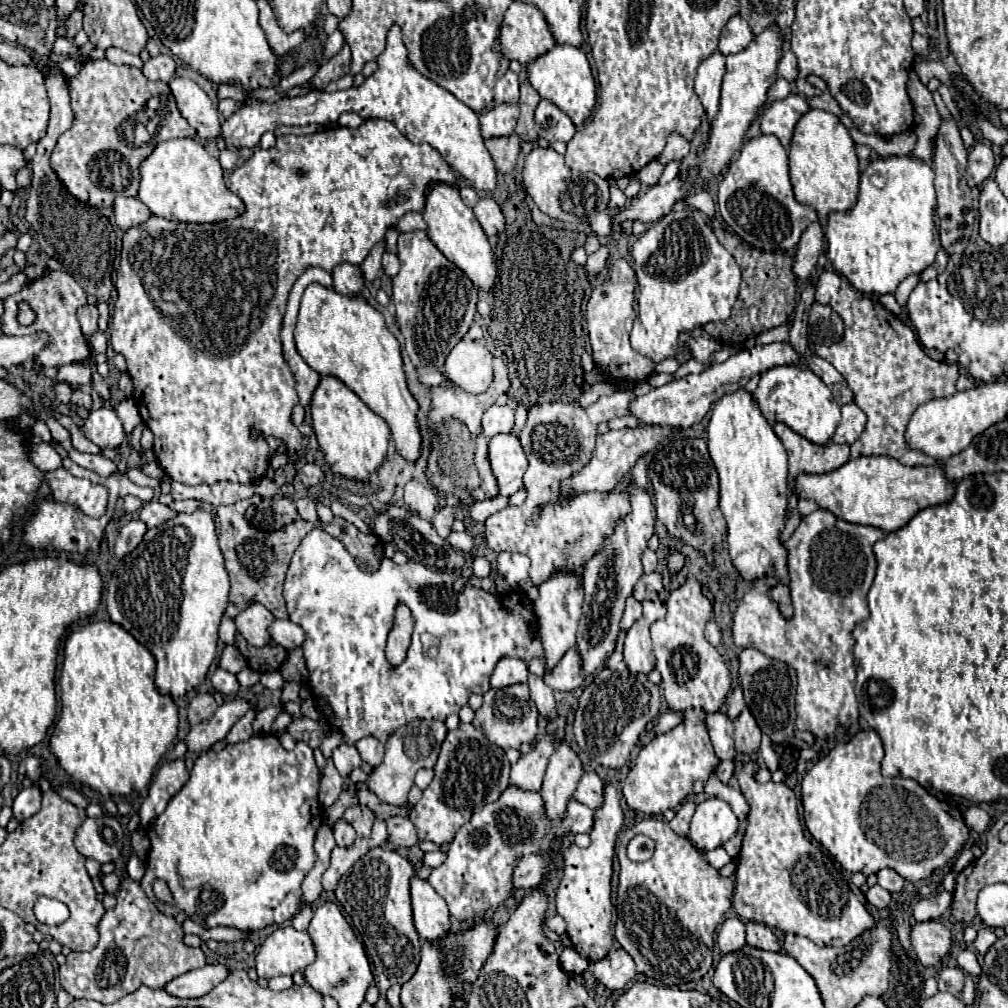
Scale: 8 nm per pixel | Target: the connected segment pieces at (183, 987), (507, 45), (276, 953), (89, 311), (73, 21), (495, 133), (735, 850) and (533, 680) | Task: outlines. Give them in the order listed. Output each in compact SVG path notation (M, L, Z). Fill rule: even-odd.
M207 963L205 967L187 971L173 981L167 983L167 993L175 997L203 997L213 987L217 987L225 977L229 975L229 969L221 963Z
M513 1L501 25L501 51L507 59L527 65L557 45L539 7Z
M291 925L275 929L259 947L255 969L259 977L271 979L277 975L293 975L315 961L315 951L307 931L297 931Z
M83 305L77 309L77 319L81 323L81 331L85 337L91 337L95 331L97 331L97 307L95 305Z
M77 7L69 17L67 17L67 21L65 21L65 37L67 39L73 39L75 37L75 33L82 29L83 27L83 11Z
M501 103L479 115L483 137L501 137L511 135L519 119L517 103Z
M747 819L740 822L739 830L736 833L736 835L723 845L724 849L731 858L737 857L740 852L743 842L744 832L745 829L747 828L747 825L748 825Z
M529 675L529 689L531 689L531 699L535 701L539 713L547 719L555 717L557 715L557 703L553 697L553 689L547 687L543 683L543 679L535 677L535 675Z

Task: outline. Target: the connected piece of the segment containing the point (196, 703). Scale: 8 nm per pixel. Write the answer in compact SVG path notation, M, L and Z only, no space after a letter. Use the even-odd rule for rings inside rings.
M207 693L195 695L191 699L191 703L189 703L189 709L187 709L187 713L189 713L187 715L189 717L189 725L197 725L203 719L211 719L213 713L215 713L215 709L217 709L217 703L215 703L215 699L211 695L207 695Z

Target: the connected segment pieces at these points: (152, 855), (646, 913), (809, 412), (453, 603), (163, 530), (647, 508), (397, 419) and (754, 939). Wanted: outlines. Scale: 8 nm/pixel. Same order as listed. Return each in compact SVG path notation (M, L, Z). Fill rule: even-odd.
M253 735L249 741L245 743L235 743L235 745L227 745L223 751L215 753L215 751L205 751L199 755L199 759L195 761L193 769L191 769L191 777L185 783L185 787L169 801L167 809L157 817L157 821L149 827L147 837L151 841L151 849L149 849L149 857L147 857L147 871L143 875L141 889L147 893L147 897L155 903L155 907L163 913L163 915L179 915L185 913L191 921L195 921L197 925L203 927L235 927L241 931L259 931L267 925L273 923L283 923L287 919L291 919L299 907L301 907L301 881L303 877L311 871L311 867L315 865L315 849L313 849L313 841L315 841L315 833L317 833L317 825L321 825L321 807L317 801L317 789L319 789L319 769L317 763L313 761L313 751L309 745L305 743L297 743L293 751L285 751L279 743L279 739L275 735ZM155 879L163 879L175 899L173 907L163 905L161 901L155 899L153 895L153 881Z
M643 819L629 827L621 837L617 859L617 919L623 925L615 927L615 939L637 963L637 973L677 987L699 981L711 969L713 935L731 907L734 878L721 877L687 837L677 835L661 819ZM639 833L655 841L655 855L645 863L633 863L625 855L627 843Z
M779 365L767 369L767 373L761 375L759 387L753 397L757 399L759 409L771 425L785 423L789 429L817 445L825 445L831 441L831 435L835 433L841 419L839 405L835 403L827 385L813 371L801 369L797 365Z
M315 527L297 547L287 571L283 597L287 601L289 619L305 631L301 649L309 671L311 693L329 727L339 731L347 745L355 745L365 737L375 737L385 743L387 737L409 719L445 721L447 715L459 713L459 709L467 705L471 693L483 695L489 691L489 677L497 661L503 657L517 657L525 663L537 657L543 659L539 623L533 601L525 593L501 597L469 585L469 579L461 573L429 569L413 559L405 565L395 565L391 559L383 559L379 571L363 573L355 565L351 553L347 553L345 545L319 527ZM399 603L405 603L411 609L415 627L407 659L399 669L391 671L385 659L385 643L391 625L395 625L395 605Z
M199 507L191 515L179 515L147 529L143 541L113 571L105 603L111 621L125 627L155 655L155 685L161 693L175 699L205 679L209 665L217 657L217 629L225 645L235 645L235 623L223 617L227 593L229 577L217 545L215 523L211 513ZM185 533L189 539L187 545Z
M629 481L627 489L629 489L631 511L617 521L613 533L607 535L607 541L603 541L603 549L599 549L599 553L595 553L591 561L587 561L587 569L583 571L585 603L583 603L583 617L579 621L575 649L581 655L585 677L593 675L601 665L605 665L605 661L615 649L625 601L631 595L635 583L643 575L641 555L647 549L647 539L653 535L656 516L649 493L639 489L633 481Z
M311 283L301 297L295 345L313 371L341 379L371 411L387 421L397 451L405 459L415 461L419 457L421 435L415 423L417 401L405 383L399 343L389 333L383 315L375 307L359 295L341 295L335 289Z
M747 921L747 945L749 947L757 947L757 949L765 949L765 951L779 951L781 943L777 937L773 937L773 931L763 925L763 923L755 923L755 921Z

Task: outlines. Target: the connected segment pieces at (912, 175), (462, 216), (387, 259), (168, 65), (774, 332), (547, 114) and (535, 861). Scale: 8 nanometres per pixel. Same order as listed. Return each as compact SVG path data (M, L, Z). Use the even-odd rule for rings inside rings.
M875 157L869 161L867 169L861 173L861 189L859 189L859 201L857 205L847 211L847 213L831 213L829 215L829 221L827 221L827 227L825 227L825 237L827 237L827 257L831 259L833 267L845 275L849 279L849 283L861 291L861 293L869 293L869 295L885 295L885 293L895 293L897 285L913 275L913 273L921 273L925 267L929 267L933 261L935 261L935 255L939 251L939 217L936 214L936 201L937 195L935 190L935 185L933 185L933 179L935 179L935 171L931 165L927 165L925 161L917 159L917 157Z
M433 181L431 185L427 185L423 221L427 223L427 237L451 263L455 263L477 287L481 289L493 287L495 277L497 277L497 267L493 263L493 251L473 211L463 205L459 197L459 189L455 189L453 185L443 185L441 181Z
M391 251L383 253L383 271L385 271L387 277L397 275L397 271L399 271L399 259L397 259L395 253L391 253Z
M157 55L157 57L151 57L149 61L145 61L141 71L149 81L169 83L171 77L175 75L175 61L169 55Z
M788 319L783 325L773 328L756 337L756 344L770 344L773 342L788 342L789 331L793 321Z
M541 99L535 109L535 125L537 125L539 137L545 137L551 143L553 141L569 143L577 131L571 117L547 99Z
M527 855L519 859L513 881L517 889L535 889L545 883L547 877L547 861L543 855Z

